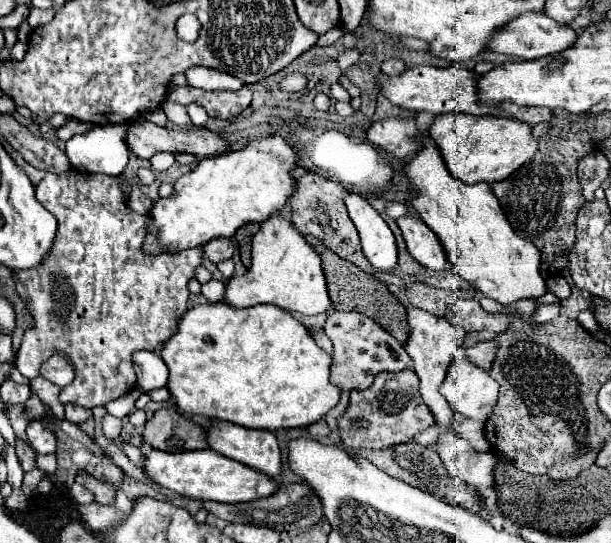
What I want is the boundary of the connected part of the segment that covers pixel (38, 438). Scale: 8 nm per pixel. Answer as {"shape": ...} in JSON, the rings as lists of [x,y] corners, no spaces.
{"shape":[[[33,421],[27,425],[27,441],[37,453],[55,453],[55,437],[39,425],[39,421]]]}

